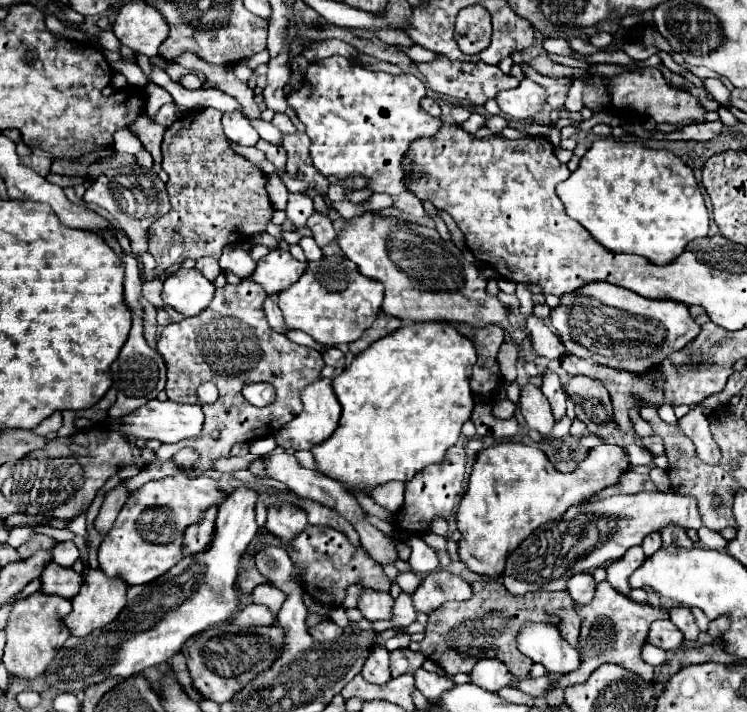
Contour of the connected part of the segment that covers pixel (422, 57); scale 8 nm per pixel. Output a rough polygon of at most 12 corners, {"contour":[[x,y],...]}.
{"contour":[[418,46],[404,50],[414,62],[430,62],[438,54]]}

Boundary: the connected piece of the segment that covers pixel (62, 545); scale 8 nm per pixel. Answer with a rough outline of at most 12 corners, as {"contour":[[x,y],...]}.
{"contour":[[58,542],[52,560],[64,568],[72,568],[78,558],[74,542]]}

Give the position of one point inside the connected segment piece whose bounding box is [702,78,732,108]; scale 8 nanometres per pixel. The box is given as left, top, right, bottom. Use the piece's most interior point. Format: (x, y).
(720, 93)

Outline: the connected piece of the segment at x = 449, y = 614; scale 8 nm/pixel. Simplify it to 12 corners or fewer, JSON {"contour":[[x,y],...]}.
{"contour":[[496,580],[430,614],[410,650],[448,676],[480,658],[528,676],[518,626],[554,624],[574,644],[580,620],[564,592],[514,596]]}

